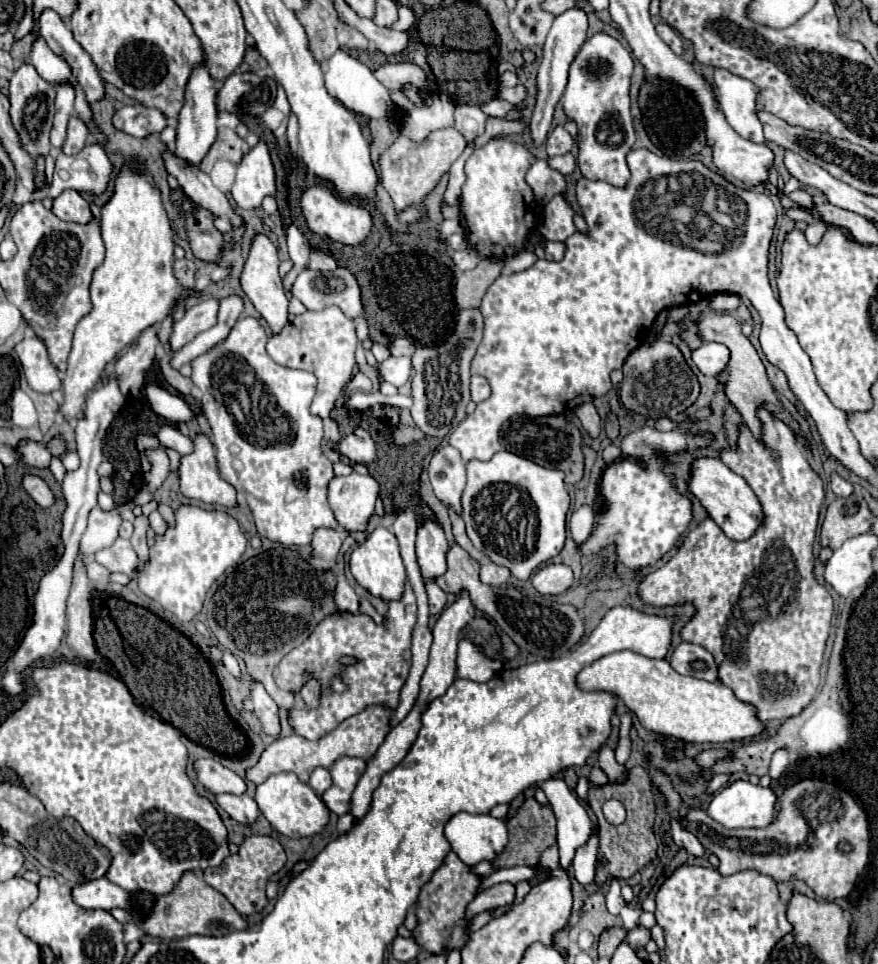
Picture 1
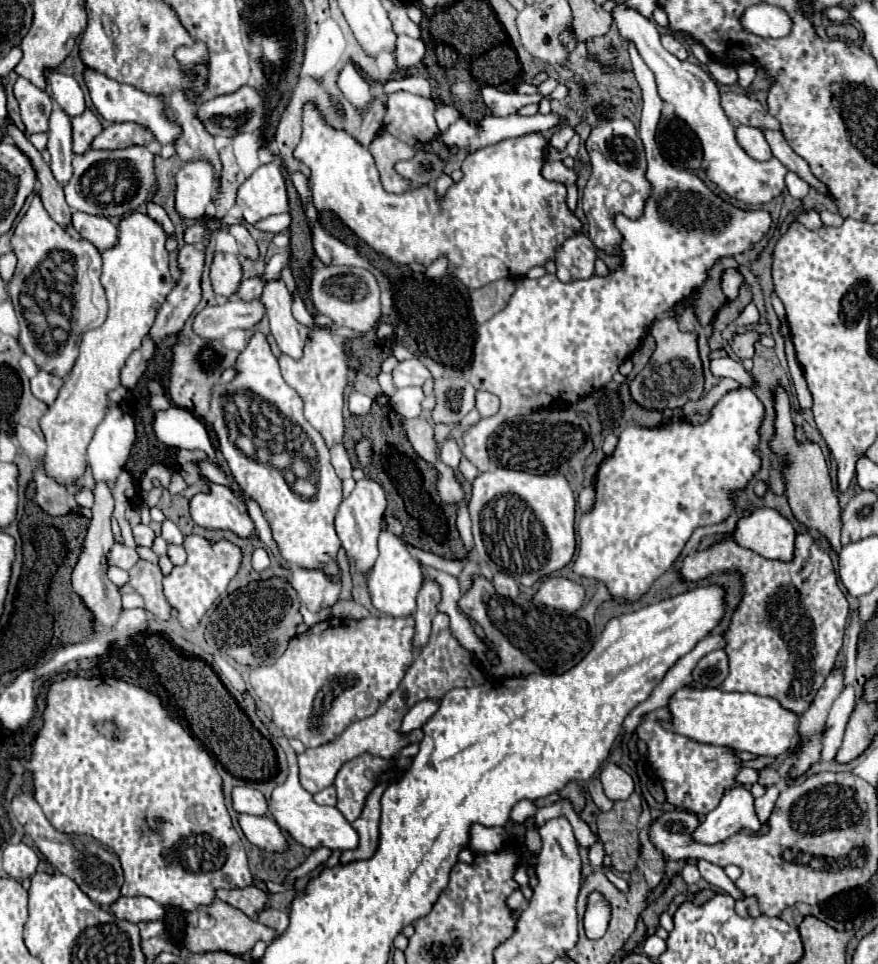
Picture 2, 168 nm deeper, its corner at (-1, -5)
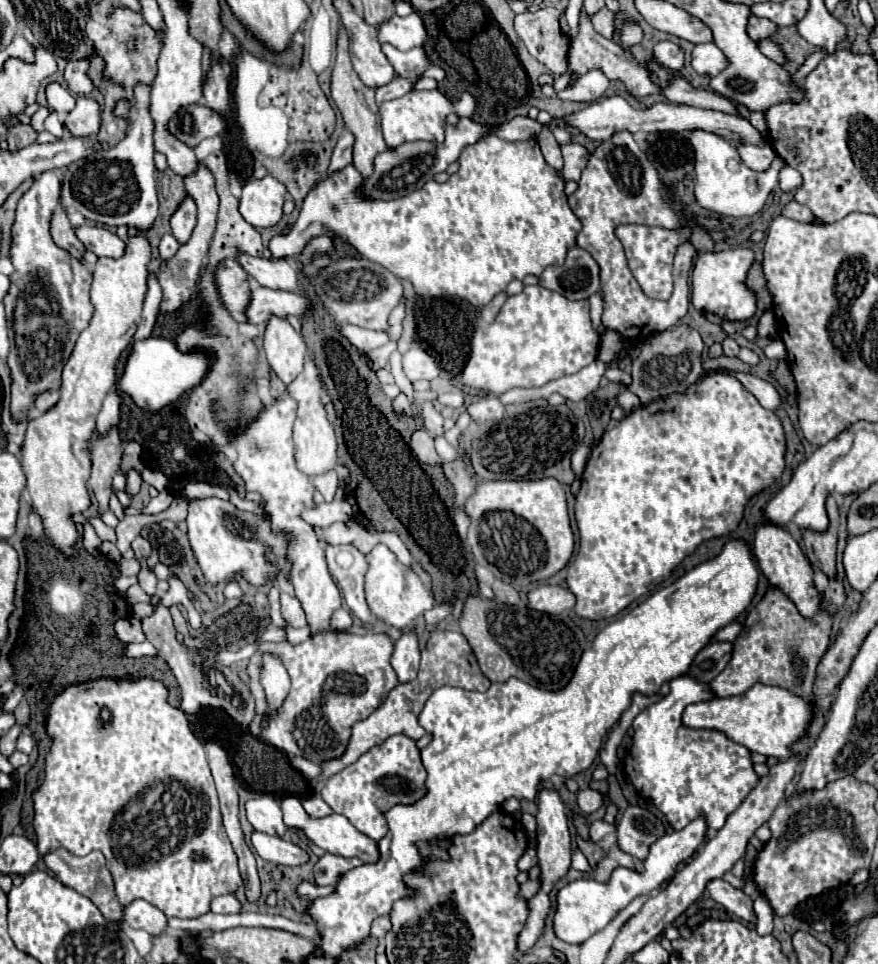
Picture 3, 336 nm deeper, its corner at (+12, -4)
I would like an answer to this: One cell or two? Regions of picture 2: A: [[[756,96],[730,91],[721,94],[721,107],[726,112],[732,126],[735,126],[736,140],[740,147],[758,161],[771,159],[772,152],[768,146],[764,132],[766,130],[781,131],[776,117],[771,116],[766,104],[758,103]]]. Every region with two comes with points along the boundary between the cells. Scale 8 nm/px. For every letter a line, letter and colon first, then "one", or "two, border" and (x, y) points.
A: two, border (735, 126), (737, 124), (747, 124), (757, 127), (762, 131)

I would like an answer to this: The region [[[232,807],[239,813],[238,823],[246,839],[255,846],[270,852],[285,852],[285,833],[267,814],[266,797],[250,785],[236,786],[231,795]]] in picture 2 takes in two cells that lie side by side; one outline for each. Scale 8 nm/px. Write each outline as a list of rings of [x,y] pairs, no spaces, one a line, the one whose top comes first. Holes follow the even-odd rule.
[[[250,785],[236,786],[231,795],[232,807],[237,813],[248,813],[251,815],[264,815],[268,811],[266,797],[258,791],[252,789]]]
[[[239,813],[238,823],[246,839],[255,846],[270,852],[287,850],[286,835],[269,814],[259,816]]]

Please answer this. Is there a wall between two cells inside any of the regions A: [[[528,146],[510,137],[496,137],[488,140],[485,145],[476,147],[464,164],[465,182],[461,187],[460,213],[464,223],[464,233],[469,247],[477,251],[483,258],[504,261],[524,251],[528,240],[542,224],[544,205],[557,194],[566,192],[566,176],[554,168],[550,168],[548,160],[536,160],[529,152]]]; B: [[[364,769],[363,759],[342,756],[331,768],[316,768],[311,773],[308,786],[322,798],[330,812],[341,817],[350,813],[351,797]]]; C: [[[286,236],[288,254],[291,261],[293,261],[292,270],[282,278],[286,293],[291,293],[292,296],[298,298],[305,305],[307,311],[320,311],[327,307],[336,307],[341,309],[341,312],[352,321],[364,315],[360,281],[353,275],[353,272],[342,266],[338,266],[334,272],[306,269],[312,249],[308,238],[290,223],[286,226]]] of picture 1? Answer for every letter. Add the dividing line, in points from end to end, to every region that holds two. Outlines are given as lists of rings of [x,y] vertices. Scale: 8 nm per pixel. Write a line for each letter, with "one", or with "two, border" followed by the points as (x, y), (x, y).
A: two, border (536, 160), (528, 168), (525, 180), (534, 196), (543, 205)
B: two, border (328, 769), (331, 783), (321, 797)
C: two, border (305, 269), (294, 279), (291, 293)

